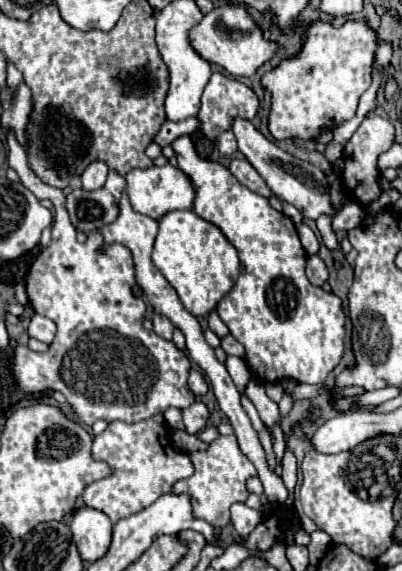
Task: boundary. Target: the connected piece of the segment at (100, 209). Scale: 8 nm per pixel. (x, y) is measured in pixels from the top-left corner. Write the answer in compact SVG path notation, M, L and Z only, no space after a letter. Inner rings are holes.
M109 171L107 183L101 189L83 193L83 203L79 203L79 189L75 189L71 195L67 195L65 203L71 223L83 233L99 231L101 227L113 223L119 217L119 199L123 191L125 179L115 171Z

